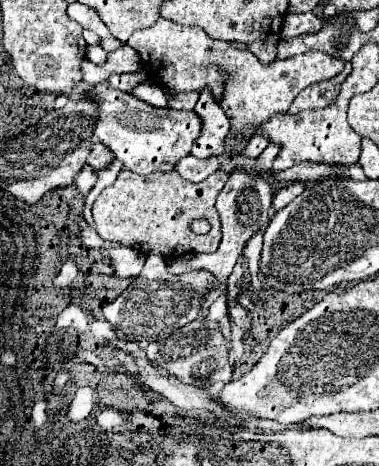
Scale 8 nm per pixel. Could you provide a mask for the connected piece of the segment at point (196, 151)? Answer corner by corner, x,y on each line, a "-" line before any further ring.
208,88
201,92
195,105
195,113
203,119
203,131
201,137
193,143
191,155
201,159
211,155
223,155
225,137
229,133
229,119
225,117
225,111
214,100

